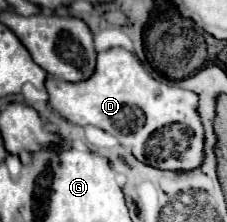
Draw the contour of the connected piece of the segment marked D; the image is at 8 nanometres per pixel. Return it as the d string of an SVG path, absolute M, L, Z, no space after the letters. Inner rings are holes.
M125 48L97 54L97 70L87 82L63 82L47 78L49 104L69 122L97 126L113 134L131 154L147 166L171 172L191 172L203 166L205 128L197 112L199 96L191 90L155 80ZM187 144L187 146L185 146Z

